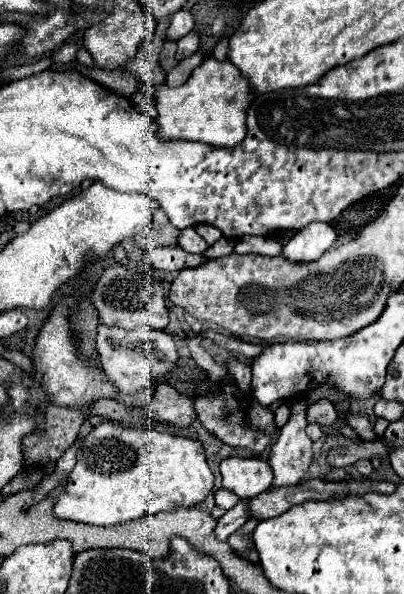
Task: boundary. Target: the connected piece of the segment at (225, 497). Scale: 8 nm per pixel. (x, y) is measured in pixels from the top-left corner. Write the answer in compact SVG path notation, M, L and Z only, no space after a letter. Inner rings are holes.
M218 489L216 493L214 493L214 501L216 501L216 505L218 507L222 507L222 509L232 509L240 499L232 493L232 491L226 491L226 489Z

